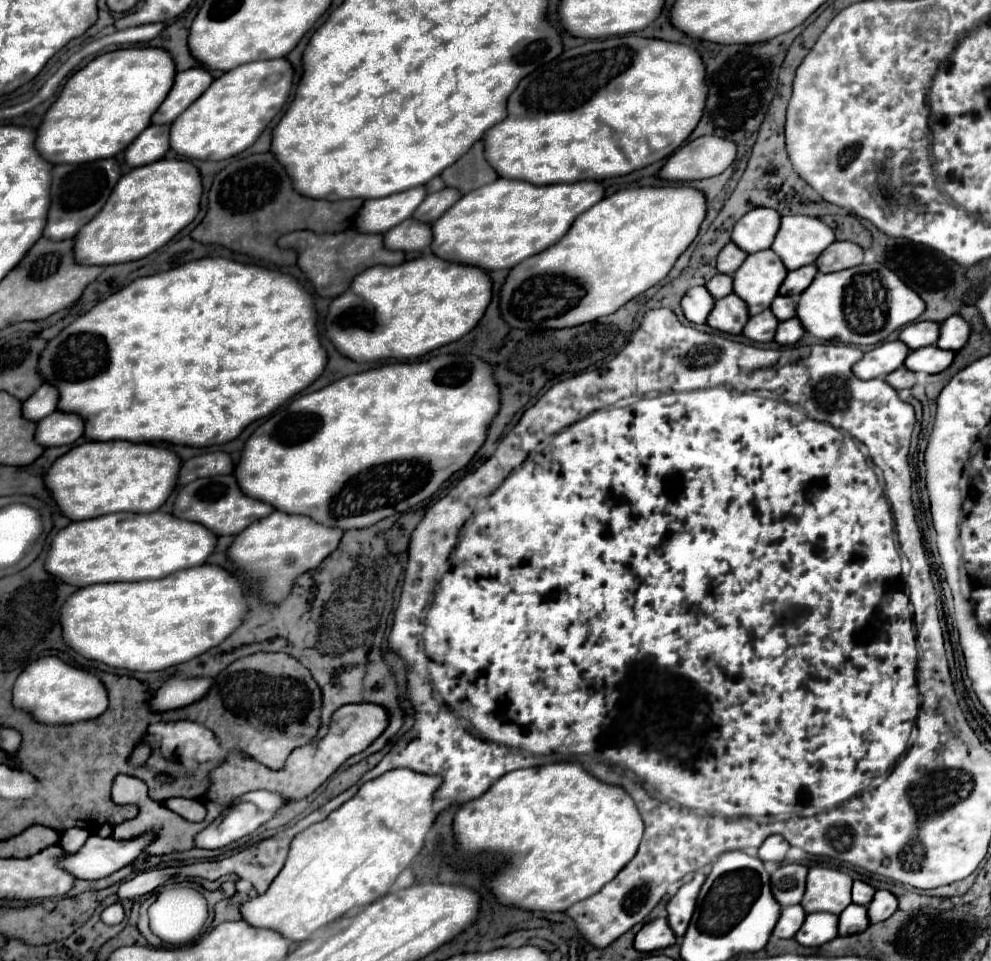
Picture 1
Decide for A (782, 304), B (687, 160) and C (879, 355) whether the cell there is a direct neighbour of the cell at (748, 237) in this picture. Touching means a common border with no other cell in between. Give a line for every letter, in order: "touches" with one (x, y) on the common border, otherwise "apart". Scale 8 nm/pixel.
A: apart
B: apart
C: apart

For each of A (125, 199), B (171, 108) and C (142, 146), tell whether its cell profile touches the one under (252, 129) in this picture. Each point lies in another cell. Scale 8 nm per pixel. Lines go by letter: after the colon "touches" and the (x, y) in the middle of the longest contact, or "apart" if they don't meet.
A: touches (185, 157)
B: touches (193, 102)
C: touches (169, 136)

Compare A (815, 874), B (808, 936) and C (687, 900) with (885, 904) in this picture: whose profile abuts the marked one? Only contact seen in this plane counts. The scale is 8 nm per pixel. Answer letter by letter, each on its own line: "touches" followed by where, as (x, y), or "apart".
A: apart
B: apart
C: apart

